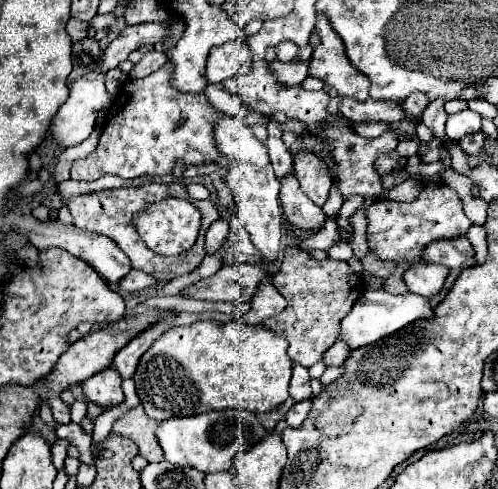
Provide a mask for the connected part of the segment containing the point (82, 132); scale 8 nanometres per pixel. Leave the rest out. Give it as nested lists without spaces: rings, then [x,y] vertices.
[[[85,77],[71,85],[69,99],[59,107],[51,119],[49,135],[61,147],[75,147],[83,143],[95,129],[97,111],[113,103],[103,81],[89,81]]]

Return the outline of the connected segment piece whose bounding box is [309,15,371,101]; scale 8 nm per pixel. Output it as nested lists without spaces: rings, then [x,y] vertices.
[[[317,15],[315,31],[321,37],[321,43],[315,47],[309,61],[309,77],[317,77],[331,85],[339,95],[353,97],[357,101],[369,99],[369,79],[359,73],[347,59],[345,47],[339,35],[331,29],[325,15]]]

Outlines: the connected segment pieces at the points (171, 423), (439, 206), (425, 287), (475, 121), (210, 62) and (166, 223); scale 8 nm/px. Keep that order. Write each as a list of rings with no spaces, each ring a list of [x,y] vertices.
[[[223,409],[209,411],[191,417],[171,417],[159,423],[155,437],[165,453],[165,461],[175,465],[195,467],[203,473],[227,471],[235,459],[235,455],[251,449],[267,431],[257,421],[255,413],[241,409]]]
[[[445,183],[421,185],[421,193],[411,203],[375,201],[367,207],[367,245],[381,261],[417,263],[425,247],[439,239],[467,237],[471,221],[463,213],[463,201]]]
[[[419,263],[405,271],[403,279],[411,293],[419,295],[437,295],[443,289],[443,283],[449,275],[449,269],[445,265],[433,265],[433,263]]]
[[[465,109],[455,115],[449,115],[447,119],[447,137],[453,141],[459,141],[463,135],[471,135],[475,131],[481,131],[481,115]]]
[[[235,39],[211,49],[207,57],[207,79],[209,83],[221,83],[227,77],[247,73],[251,67],[249,45]]]
[[[163,199],[157,205],[145,211],[141,211],[139,215],[133,217],[133,225],[139,231],[139,237],[145,241],[145,245],[157,253],[157,255],[165,255],[165,257],[173,257],[173,255],[181,255],[183,251],[189,251],[195,245],[197,233],[199,233],[199,225],[201,225],[201,215],[197,211],[197,207],[193,207],[193,203],[189,203],[187,199]]]

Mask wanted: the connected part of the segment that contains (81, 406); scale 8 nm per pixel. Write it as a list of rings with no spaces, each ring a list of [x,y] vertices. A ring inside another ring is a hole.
[[[75,400],[74,403],[69,406],[69,409],[71,412],[71,420],[75,423],[81,423],[87,414],[87,405],[84,401]]]

